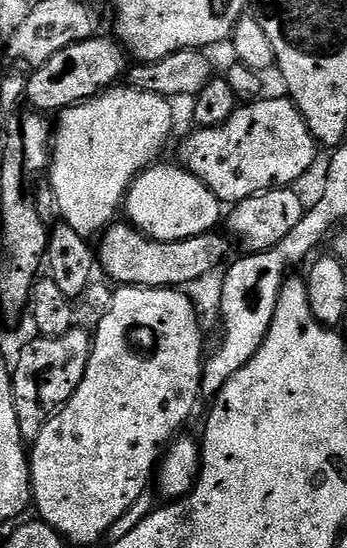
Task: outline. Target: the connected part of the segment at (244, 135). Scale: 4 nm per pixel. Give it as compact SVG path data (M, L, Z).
M278 96L271 100L266 99L259 98L243 103L235 108L223 124L215 128L195 127L194 133L184 137L178 148L177 163L187 168L196 178L200 178L200 182L204 182L204 186L208 186L208 190L212 190L214 197L223 205L239 204L244 198L252 198L273 187L291 187L320 156L320 145L308 130L308 122L304 122L293 100L281 100Z

